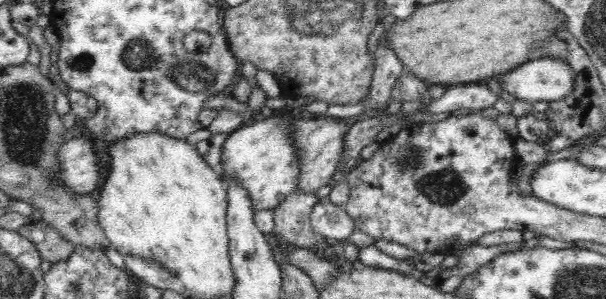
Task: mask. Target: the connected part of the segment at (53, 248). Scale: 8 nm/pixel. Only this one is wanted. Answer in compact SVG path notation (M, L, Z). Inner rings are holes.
M43 218L28 221L19 230L19 234L30 240L39 250L42 261L52 264L60 260L68 260L75 245L60 235L60 232L48 225Z

